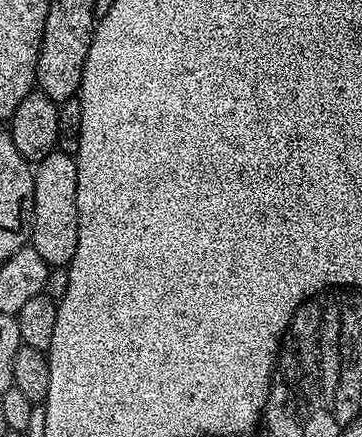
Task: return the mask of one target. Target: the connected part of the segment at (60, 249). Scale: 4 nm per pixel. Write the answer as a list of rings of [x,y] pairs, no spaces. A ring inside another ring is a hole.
[[[58,150],[48,154],[34,165],[35,189],[33,190],[33,222],[31,223],[30,247],[41,254],[48,266],[66,266],[71,263],[77,250],[77,166],[75,157]]]

